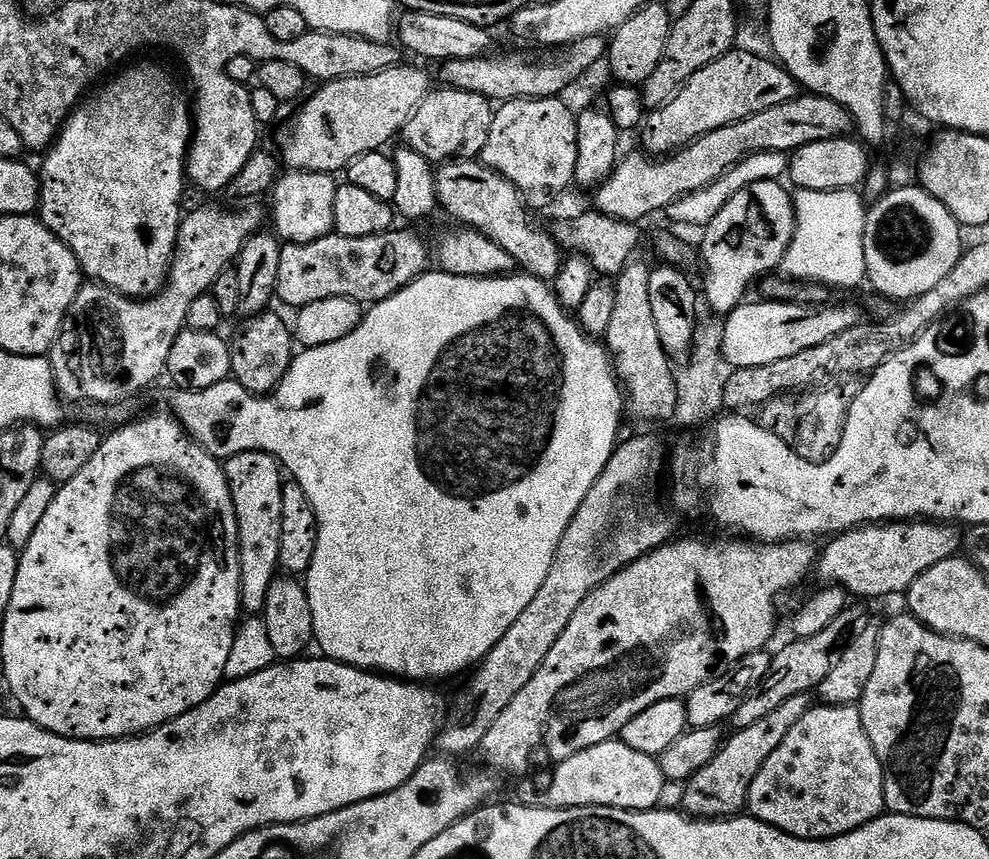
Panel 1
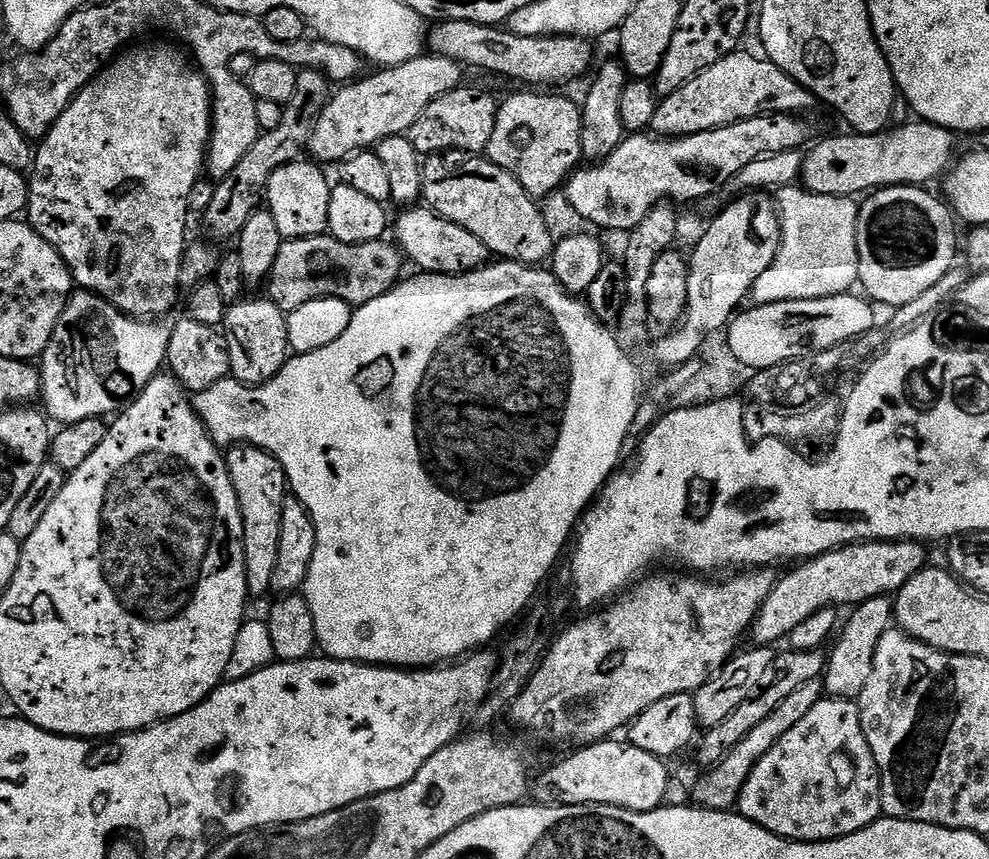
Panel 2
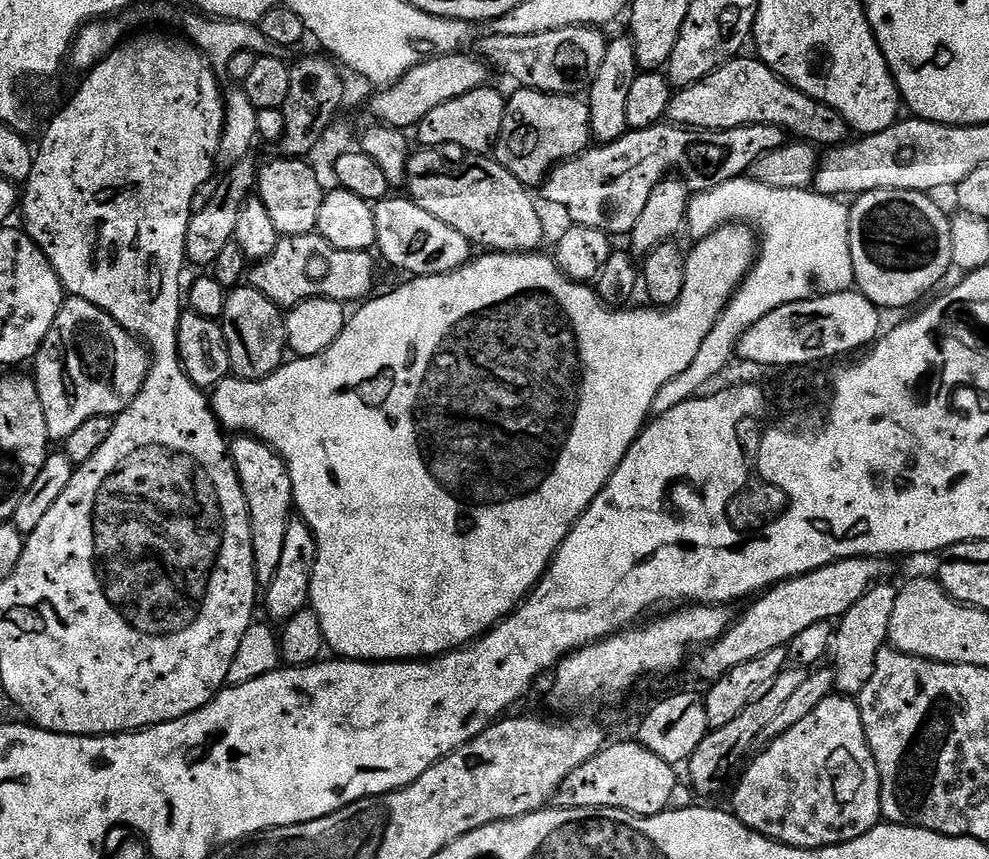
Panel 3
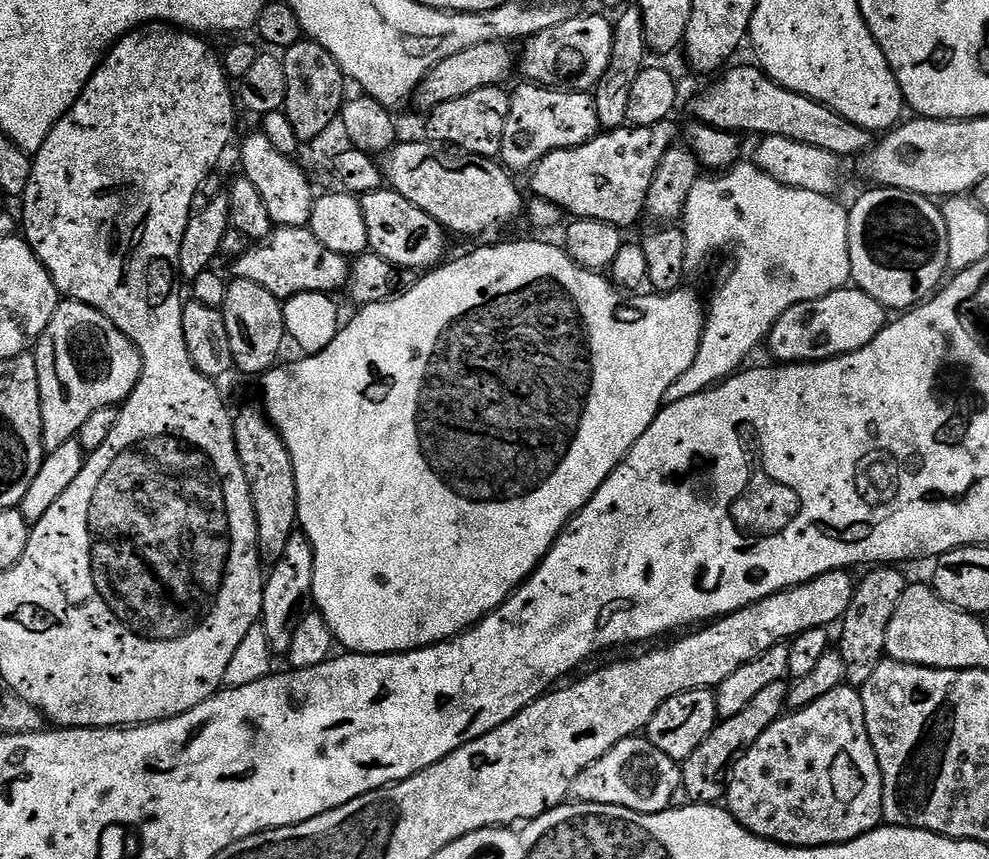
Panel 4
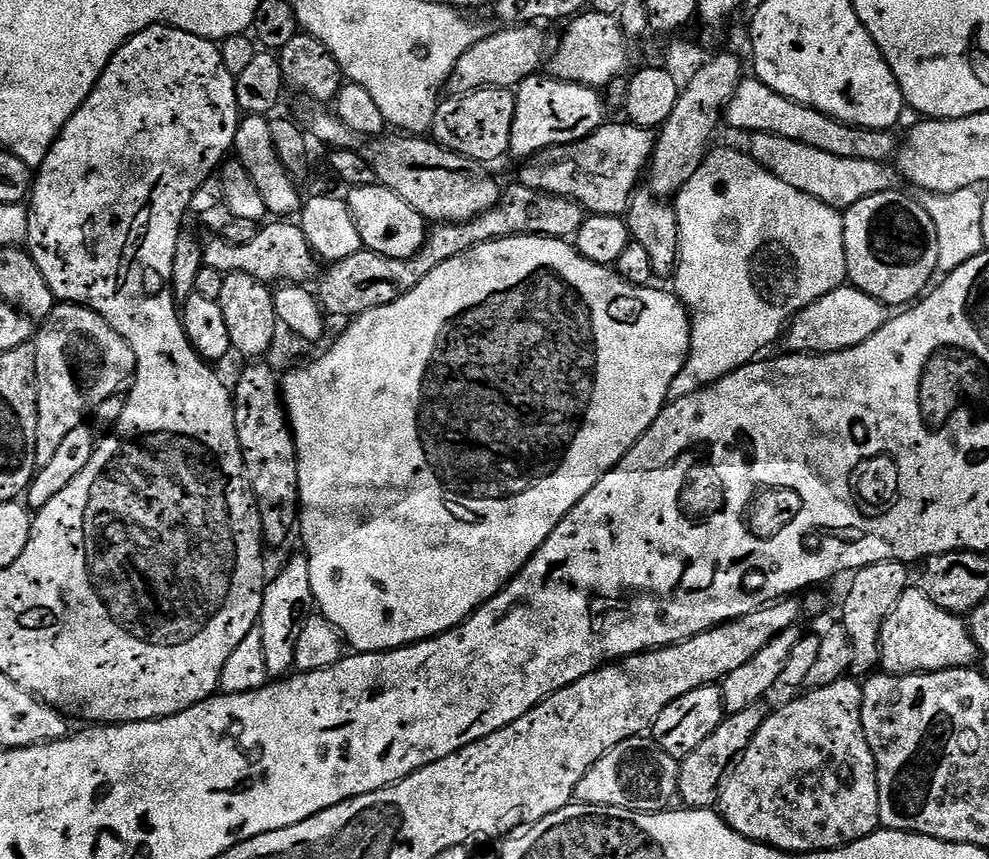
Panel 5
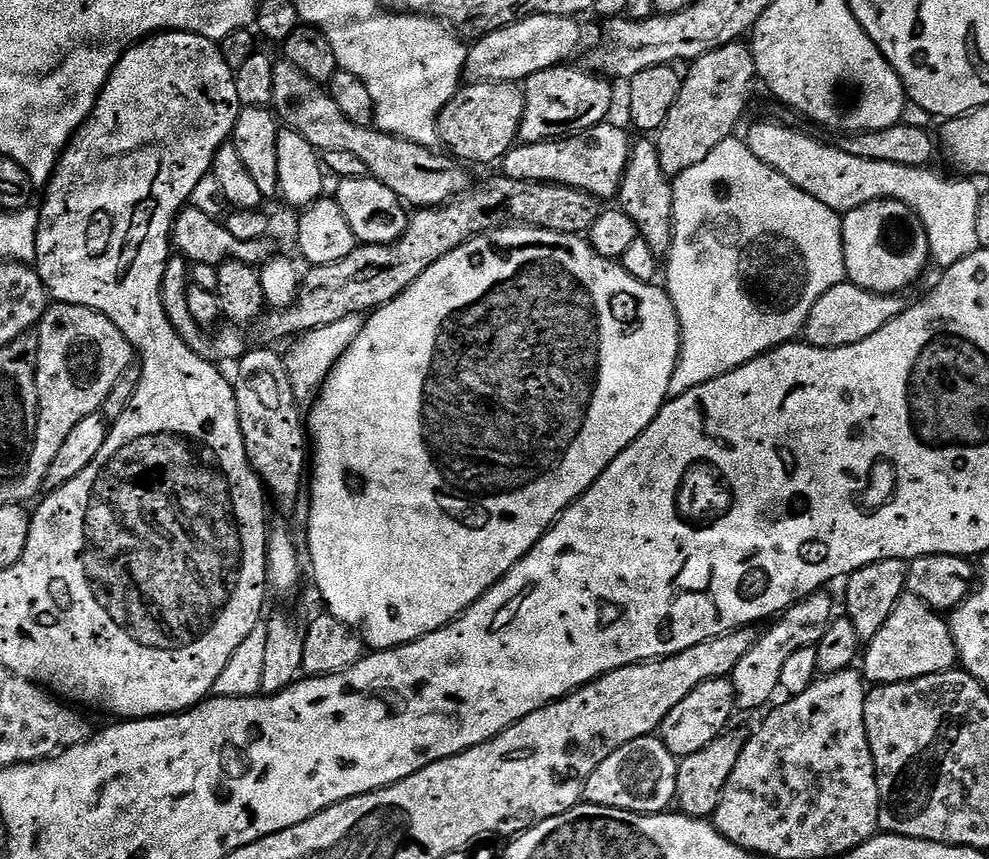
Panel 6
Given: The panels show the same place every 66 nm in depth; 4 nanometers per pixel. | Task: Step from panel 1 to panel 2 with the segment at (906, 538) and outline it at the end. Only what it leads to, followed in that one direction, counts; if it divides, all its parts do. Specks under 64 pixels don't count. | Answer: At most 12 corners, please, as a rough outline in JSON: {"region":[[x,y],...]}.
{"region":[[865,540],[781,575],[750,630],[776,646],[810,614],[899,592],[923,543]]}

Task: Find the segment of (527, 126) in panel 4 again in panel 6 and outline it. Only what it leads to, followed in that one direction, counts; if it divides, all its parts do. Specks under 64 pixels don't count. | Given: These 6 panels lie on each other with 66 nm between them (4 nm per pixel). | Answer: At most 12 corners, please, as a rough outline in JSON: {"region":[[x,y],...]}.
{"region":[[572,66],[523,81],[519,143],[609,119],[607,79]]}

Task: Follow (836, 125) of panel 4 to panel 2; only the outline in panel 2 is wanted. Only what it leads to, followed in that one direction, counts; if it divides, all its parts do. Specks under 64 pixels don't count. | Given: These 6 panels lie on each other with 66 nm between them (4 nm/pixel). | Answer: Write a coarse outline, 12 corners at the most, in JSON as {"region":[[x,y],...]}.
{"region":[[731,52],[657,103],[671,138],[765,112],[816,95],[763,55]]}

